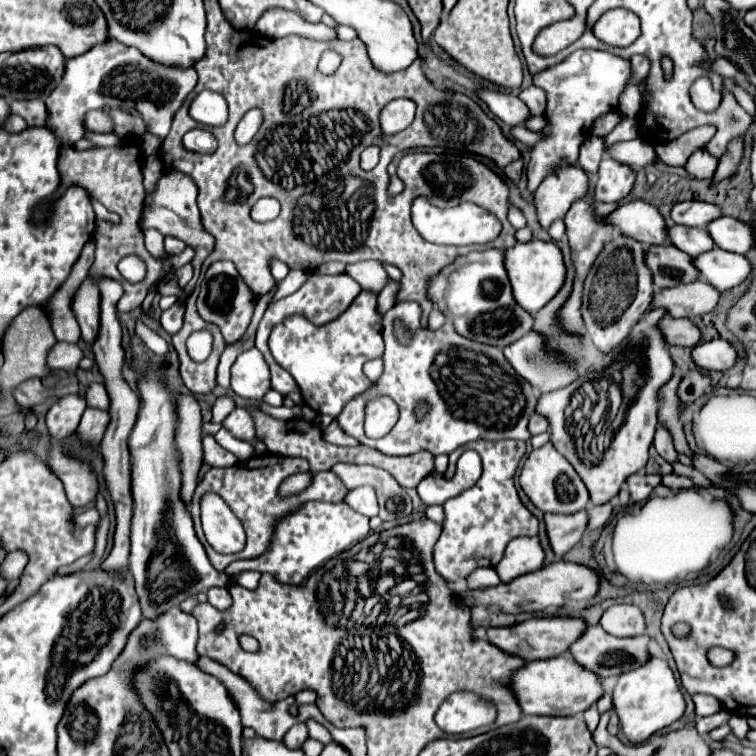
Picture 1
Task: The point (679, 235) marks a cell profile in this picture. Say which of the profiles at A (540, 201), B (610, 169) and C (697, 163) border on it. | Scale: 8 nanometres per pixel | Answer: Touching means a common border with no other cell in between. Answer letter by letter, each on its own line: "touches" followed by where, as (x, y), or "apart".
A: apart
B: apart
C: apart

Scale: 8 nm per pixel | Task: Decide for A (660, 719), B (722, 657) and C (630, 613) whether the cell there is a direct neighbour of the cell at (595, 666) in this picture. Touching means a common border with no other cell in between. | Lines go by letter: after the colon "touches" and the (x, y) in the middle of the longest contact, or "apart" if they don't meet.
A: touches (636, 667)
B: apart
C: touches (616, 635)

